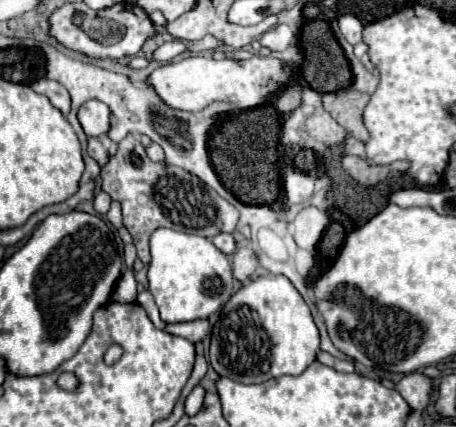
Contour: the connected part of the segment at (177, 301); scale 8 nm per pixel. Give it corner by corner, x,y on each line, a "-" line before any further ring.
157,229
151,235
151,263
147,272
148,290
155,297
155,303
161,311
161,319
165,323
183,323
195,319
207,319
219,307
223,307
233,293
233,275
227,255
217,251
217,247
207,237
197,237
173,229

